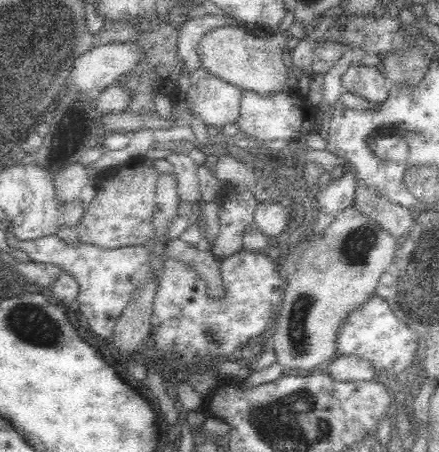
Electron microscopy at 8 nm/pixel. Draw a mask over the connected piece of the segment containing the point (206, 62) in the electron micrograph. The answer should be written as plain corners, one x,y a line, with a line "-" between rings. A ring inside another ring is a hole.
293,23
287,32
277,33
275,36
254,37
238,29
225,25
206,31
195,47
199,67
213,74
213,76
236,85
242,90
251,89
257,93
273,93
277,89
288,89
287,81
295,74
293,68
283,64
282,53
289,39
305,37
305,25

